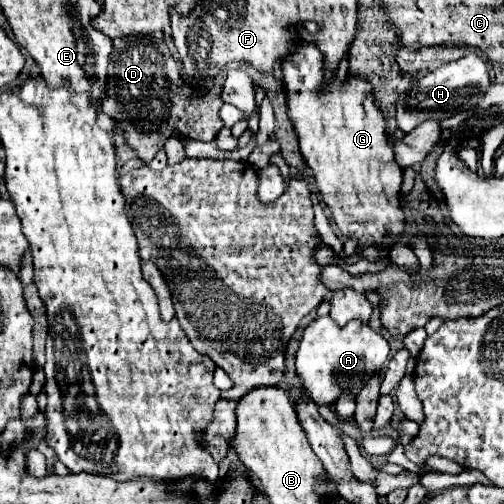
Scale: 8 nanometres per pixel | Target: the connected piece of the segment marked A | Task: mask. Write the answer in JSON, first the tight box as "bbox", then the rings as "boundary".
{"bbox":[295,315,389,405],"boundary":[[[325,315],[315,319],[303,331],[295,357],[295,371],[301,377],[301,387],[307,399],[315,405],[335,405],[343,393],[357,397],[361,387],[365,387],[373,375],[381,375],[389,359],[389,351],[387,339],[377,335],[371,327],[351,321],[341,329],[329,315]]]}

